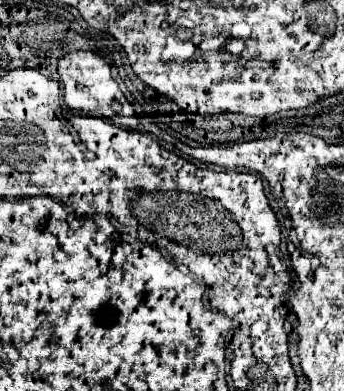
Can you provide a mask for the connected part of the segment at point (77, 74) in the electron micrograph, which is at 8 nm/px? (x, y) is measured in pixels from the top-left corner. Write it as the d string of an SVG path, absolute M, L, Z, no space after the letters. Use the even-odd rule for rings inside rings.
M92 51L66 53L58 61L58 73L64 85L64 101L72 111L82 115L106 117L106 119L112 119L114 123L120 123L122 109L126 109L126 97L120 91L118 83L112 79L110 65L100 55Z

